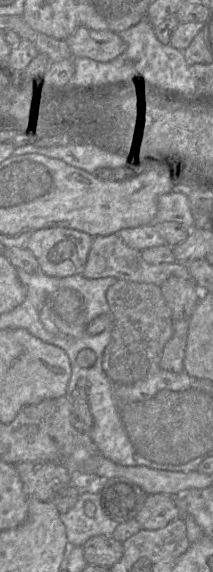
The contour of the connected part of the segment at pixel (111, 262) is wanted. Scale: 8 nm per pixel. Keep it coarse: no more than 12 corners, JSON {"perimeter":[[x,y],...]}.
{"perimeter":[[117,234],[93,238],[81,275],[152,283],[192,279],[187,265],[149,264]]}

